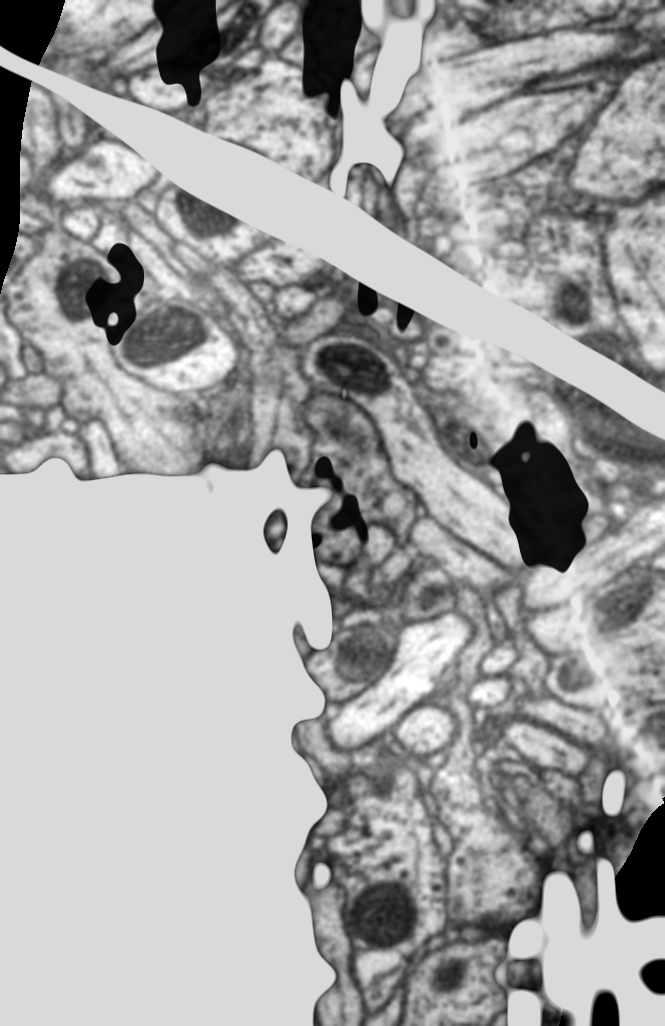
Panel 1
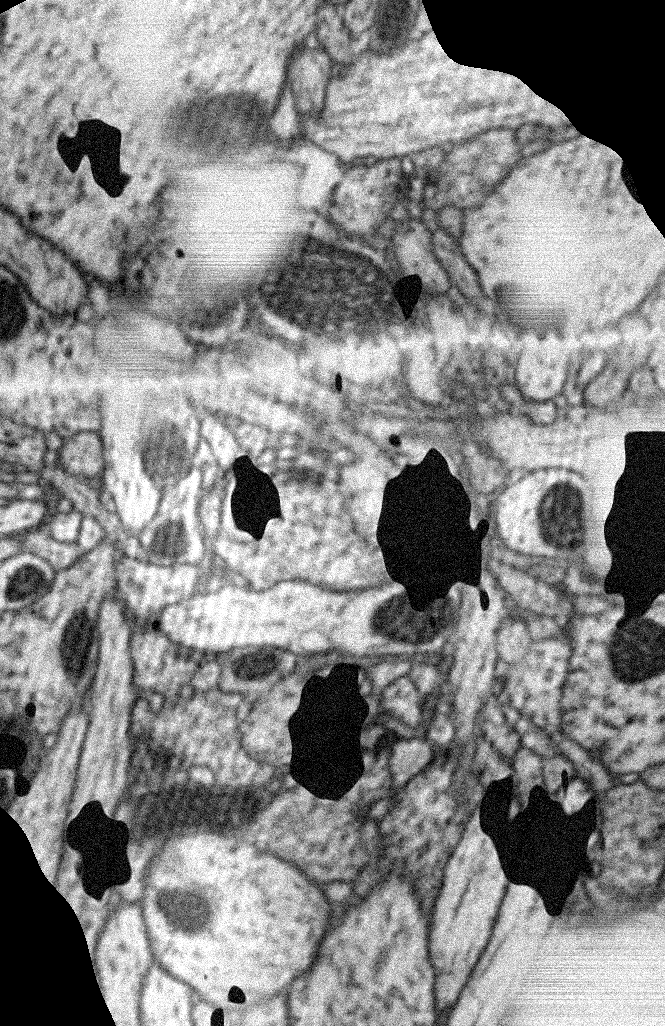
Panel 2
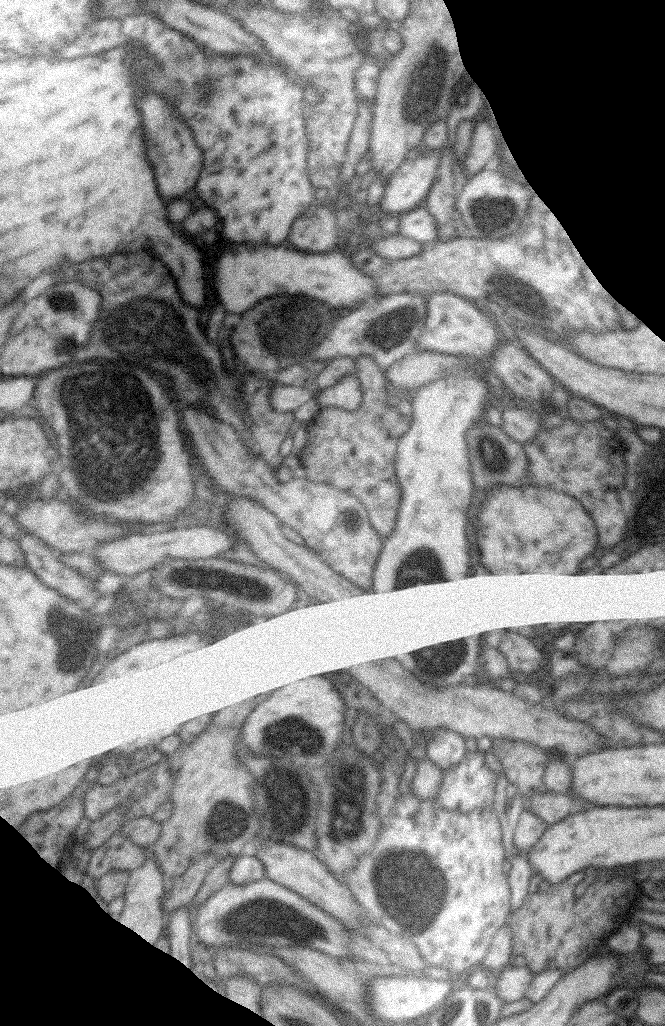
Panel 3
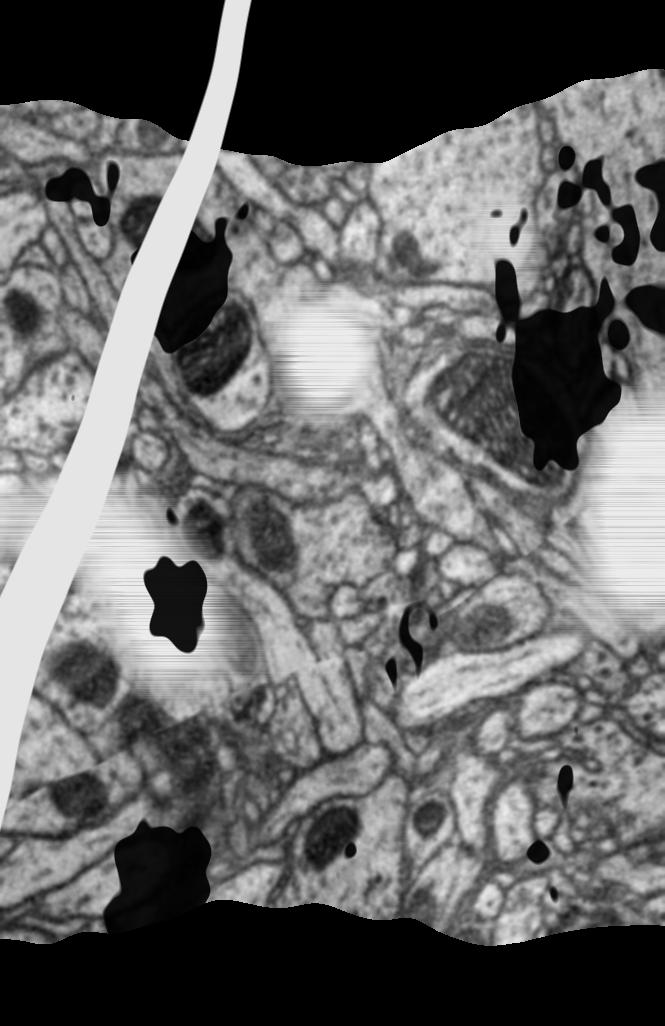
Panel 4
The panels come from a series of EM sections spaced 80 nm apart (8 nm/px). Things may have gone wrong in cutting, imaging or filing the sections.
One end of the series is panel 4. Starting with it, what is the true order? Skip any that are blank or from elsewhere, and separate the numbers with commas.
4, 1, 2, 3

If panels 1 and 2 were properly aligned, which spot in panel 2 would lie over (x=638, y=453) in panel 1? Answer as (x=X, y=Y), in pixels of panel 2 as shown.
(x=154, y=810)

